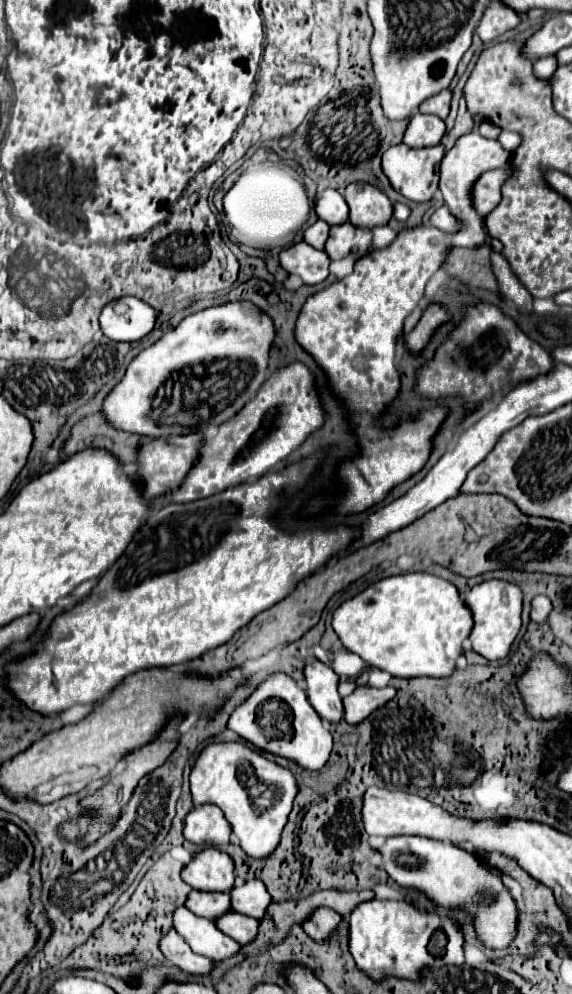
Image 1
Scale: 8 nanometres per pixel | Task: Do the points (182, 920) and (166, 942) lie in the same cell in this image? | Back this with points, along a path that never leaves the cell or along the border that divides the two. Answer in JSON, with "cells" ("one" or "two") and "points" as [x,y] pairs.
{"cells":"two","points":[[173,928],[187,941],[189,947],[195,953],[209,957],[214,962]]}

